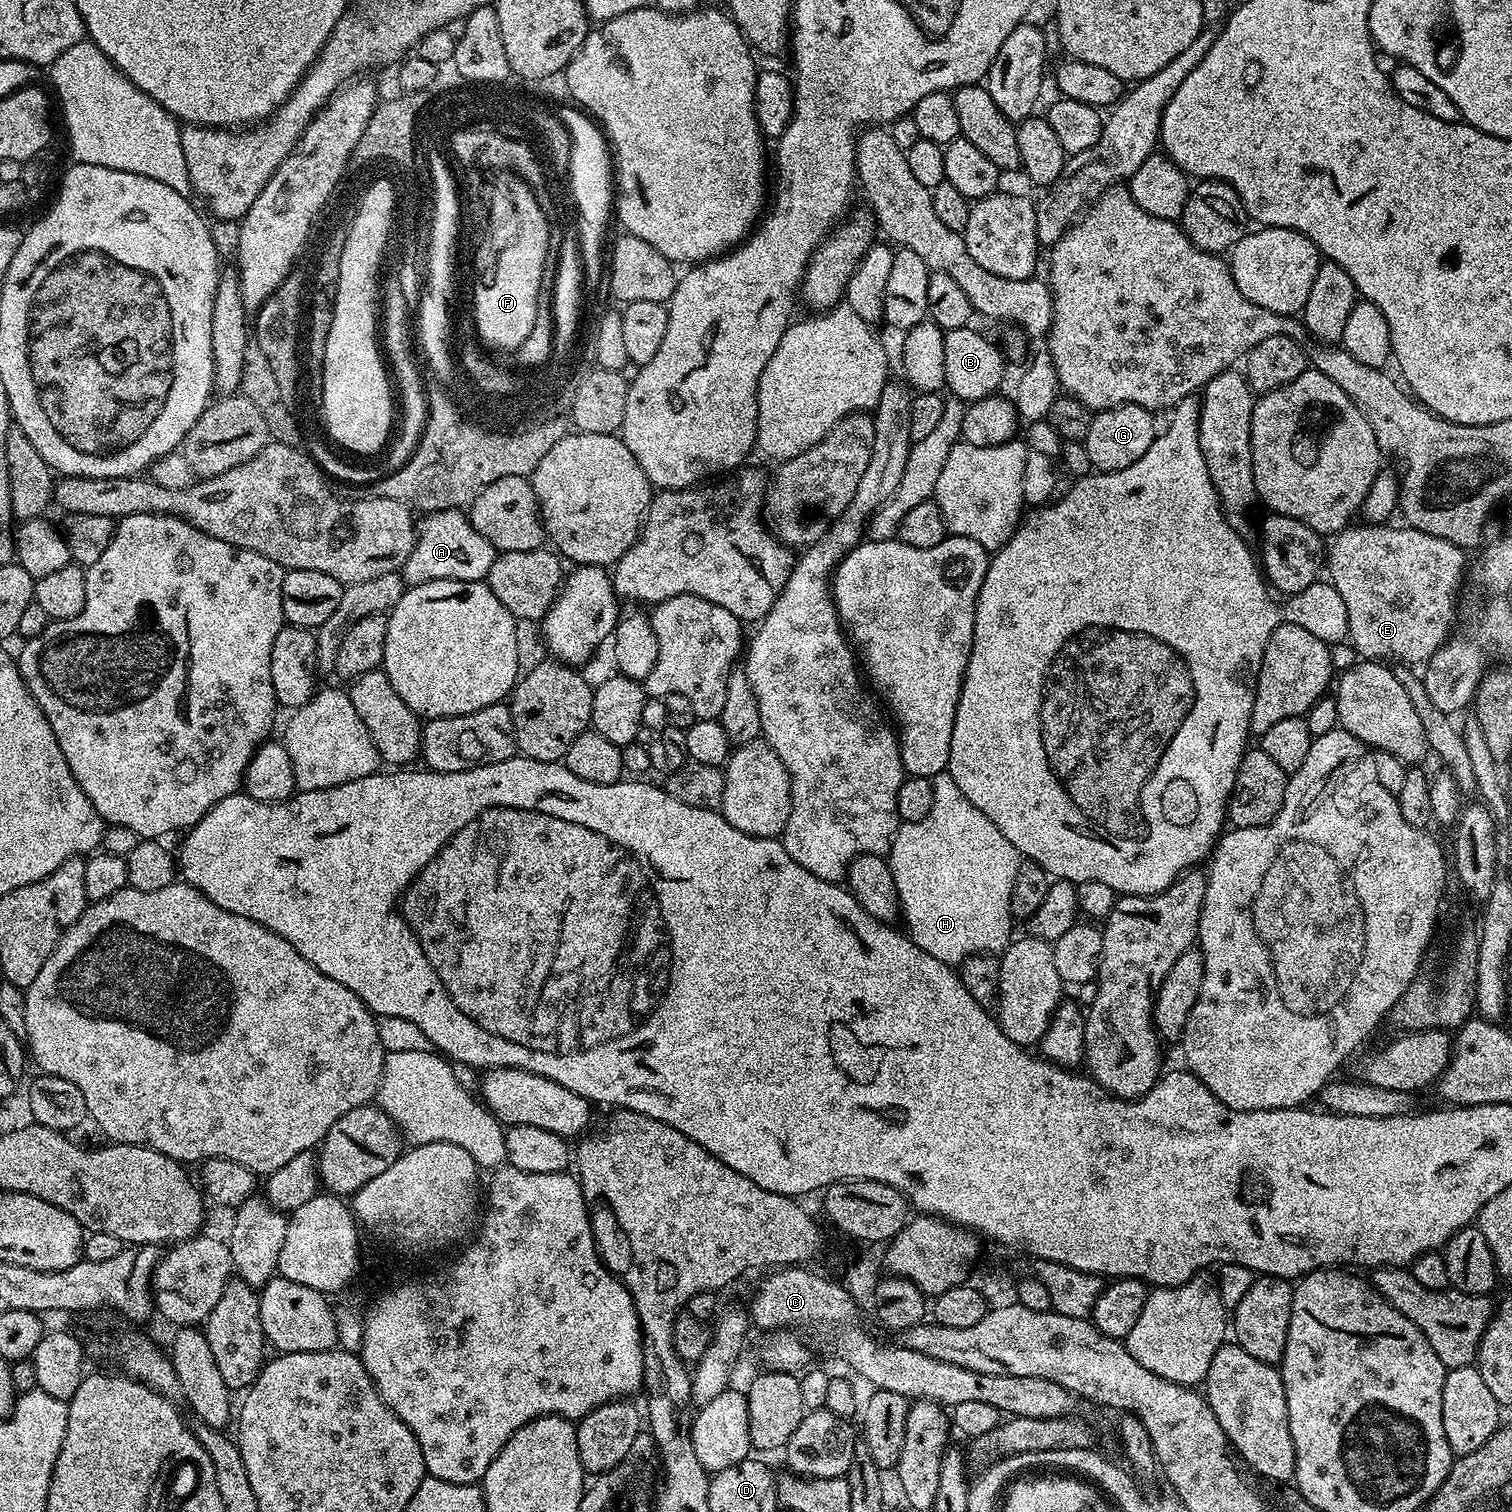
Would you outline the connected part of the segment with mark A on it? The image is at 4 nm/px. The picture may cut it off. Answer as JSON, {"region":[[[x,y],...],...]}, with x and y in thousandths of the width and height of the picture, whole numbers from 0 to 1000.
{"region":[[[298,336],[294,339],[284,339],[277,345],[275,360],[269,369],[266,380],[268,387],[281,386],[288,384],[316,384],[322,382],[324,374],[327,374],[328,362],[310,344],[305,337]]]}

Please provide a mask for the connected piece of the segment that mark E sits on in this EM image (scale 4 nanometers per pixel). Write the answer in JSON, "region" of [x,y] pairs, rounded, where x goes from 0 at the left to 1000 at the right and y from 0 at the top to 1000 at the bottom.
{"region":[[[900,347],[901,348],[892,348],[886,353],[884,353],[880,356],[877,365],[877,378],[878,384],[882,387],[890,400],[892,410],[892,424],[896,428],[897,433],[902,437],[913,438],[915,437],[920,437],[929,439],[939,439],[944,438],[944,437],[956,425],[958,421],[961,420],[962,415],[960,412],[963,410],[963,394],[966,392],[966,383],[968,381],[968,368],[969,363],[965,362],[962,358],[956,358],[952,355],[939,352],[937,350],[932,348],[927,348],[927,349],[922,349],[922,347],[917,347],[905,347]]]}

